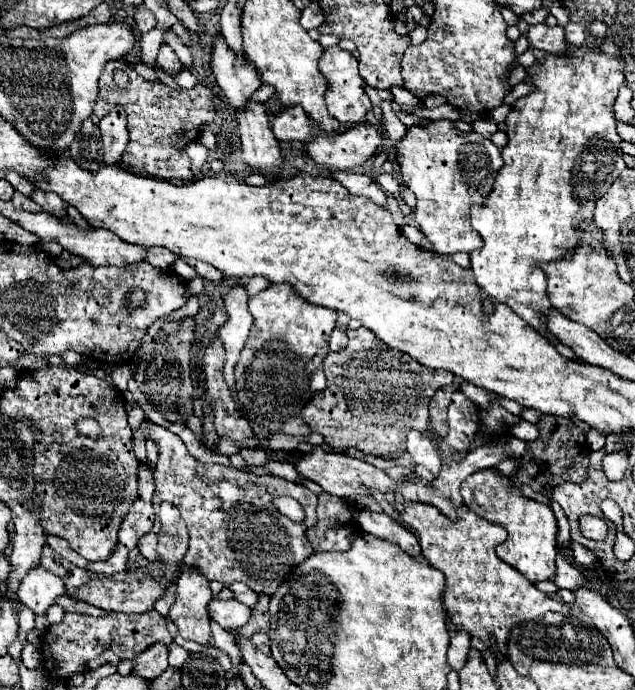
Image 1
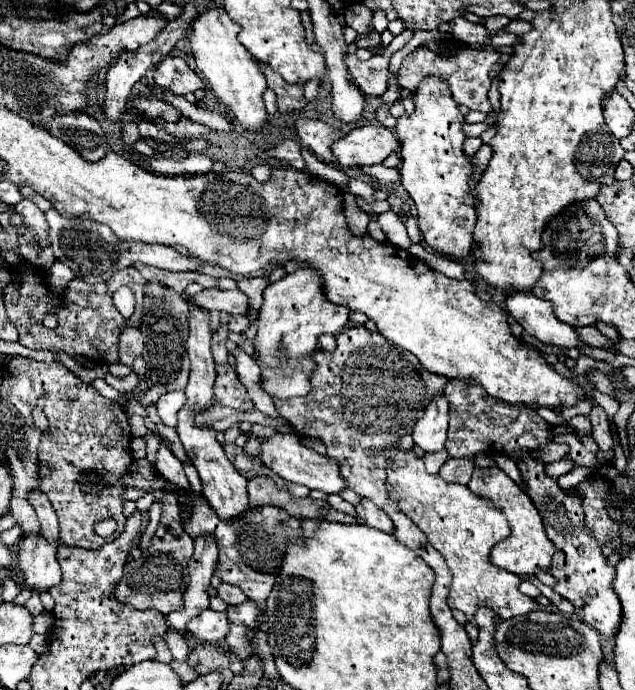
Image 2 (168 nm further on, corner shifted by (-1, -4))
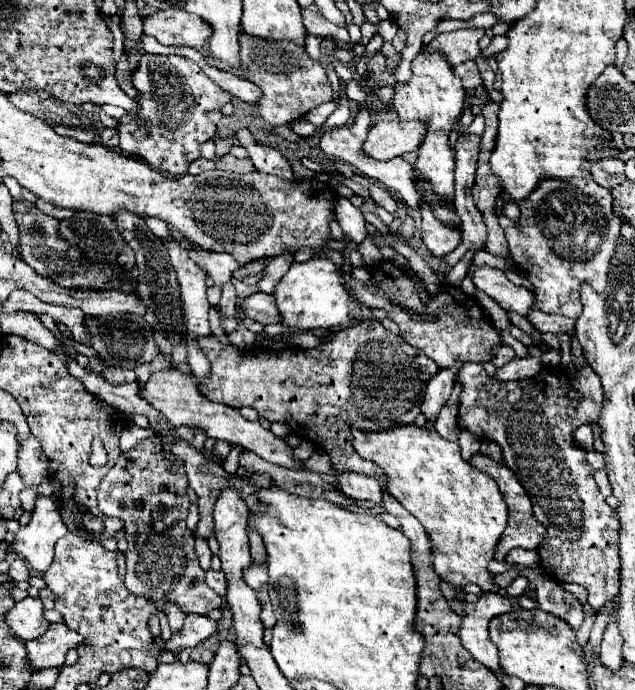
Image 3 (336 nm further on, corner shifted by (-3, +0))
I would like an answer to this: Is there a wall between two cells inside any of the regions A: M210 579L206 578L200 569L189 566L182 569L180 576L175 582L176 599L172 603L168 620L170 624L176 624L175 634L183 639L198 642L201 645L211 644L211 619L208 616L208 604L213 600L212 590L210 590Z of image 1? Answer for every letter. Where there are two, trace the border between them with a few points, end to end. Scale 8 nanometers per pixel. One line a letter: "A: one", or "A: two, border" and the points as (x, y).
A: one

